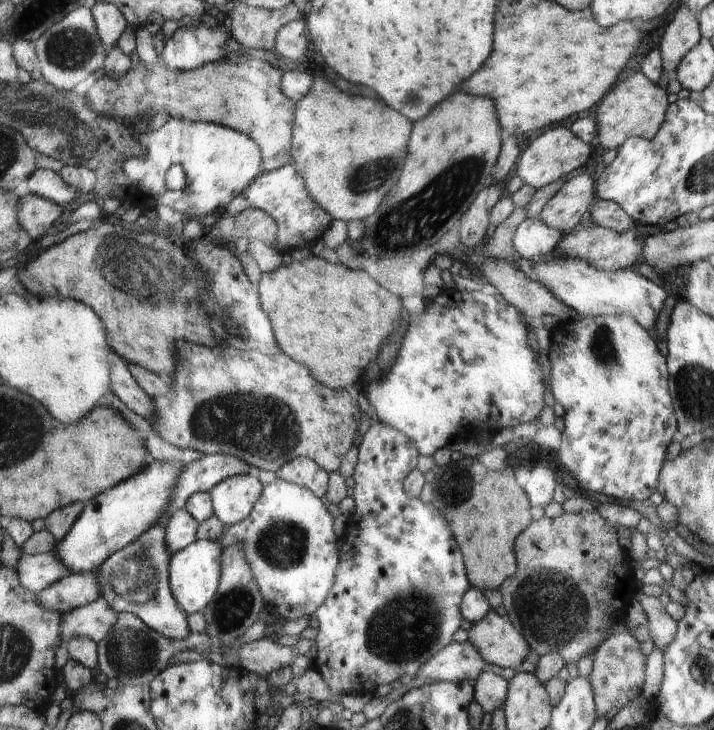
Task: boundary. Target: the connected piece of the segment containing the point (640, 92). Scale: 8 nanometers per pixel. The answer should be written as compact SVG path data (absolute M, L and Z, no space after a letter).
M642 71L633 72L598 106L595 123L600 144L604 148L614 149L619 148L630 137L653 139L663 126L666 108L670 108L666 89L652 82Z

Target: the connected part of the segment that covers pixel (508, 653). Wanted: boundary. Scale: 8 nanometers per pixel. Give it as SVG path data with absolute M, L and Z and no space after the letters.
M490 609L482 620L473 625L468 641L478 647L489 667L497 664L503 669L519 670L532 651L527 639L516 630L511 619L500 616L494 609Z

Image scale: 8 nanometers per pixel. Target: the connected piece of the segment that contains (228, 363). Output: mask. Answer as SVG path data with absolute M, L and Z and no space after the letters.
M179 342L179 369L176 369L169 379L169 392L163 394L163 396L152 398L160 422L158 428L153 426L154 430L166 442L169 442L180 450L200 451L204 455L211 455L212 453L232 455L247 462L253 469L258 467L259 469L262 468L262 470L276 472L283 465L286 465L287 461L298 457L306 457L315 459L328 473L338 471L340 465L343 464L343 458L350 452L350 446L354 444L354 436L357 436L356 430L358 430L358 422L360 422L360 408L358 408L358 404L350 398L350 394L346 390L330 390L330 388L322 386L320 382L316 382L310 376L310 372L308 372L306 366L294 362L286 354L278 352L274 358L268 358L268 356L254 349L243 351L219 343L215 343L214 346L209 347L193 342Z

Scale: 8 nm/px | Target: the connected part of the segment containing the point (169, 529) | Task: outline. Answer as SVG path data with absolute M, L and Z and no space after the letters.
M185 508L171 514L164 525L167 547L172 554L186 549L198 538L199 523L197 519L192 518L191 514L188 514Z

